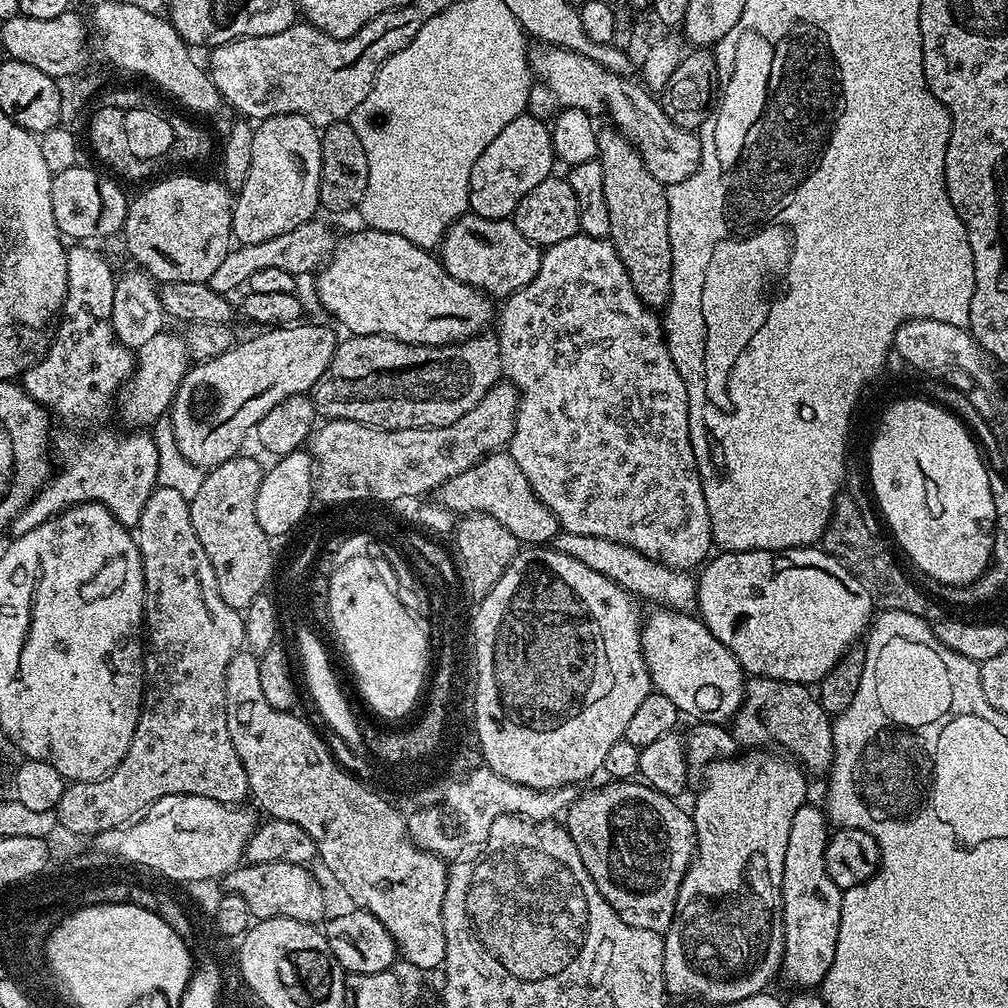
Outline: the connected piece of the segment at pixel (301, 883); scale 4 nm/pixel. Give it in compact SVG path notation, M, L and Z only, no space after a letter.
M290 862L245 863L223 877L222 884L228 887L225 889L231 895L243 898L248 907L248 915L253 921L285 916L298 922L316 924L325 919L324 896L308 871L305 865Z

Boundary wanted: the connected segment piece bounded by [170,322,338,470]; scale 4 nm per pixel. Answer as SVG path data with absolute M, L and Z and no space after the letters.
M304 323L257 331L260 332L257 336L241 339L224 353L189 367L172 399L170 425L178 450L194 467L211 470L241 455L244 439L253 435L258 422L278 402L311 393L316 387L336 353L337 329Z

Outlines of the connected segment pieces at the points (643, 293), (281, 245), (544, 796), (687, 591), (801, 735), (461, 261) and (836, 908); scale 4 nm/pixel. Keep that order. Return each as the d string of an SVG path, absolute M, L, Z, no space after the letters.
M618 130L611 131L601 131L598 135L598 159L602 174L606 178L606 210L610 210L610 239L630 274L630 280L640 296L640 301L653 310L660 310L668 303L672 277L672 251L668 237L668 193L665 185L661 184L658 178L654 178L650 170L646 170L646 162L640 157L639 150Z
M318 218L308 220L302 226L295 227L293 231L280 234L277 238L267 239L266 242L237 245L228 252L223 264L214 270L208 285L217 290L240 286L242 288L255 271L271 266L278 266L280 270L286 270L295 276L302 276L312 270L317 271L327 263L336 241L335 235L332 236L329 228L319 220Z
M487 766L468 773L466 778L433 779L419 796L403 801L402 815L408 837L422 850L434 852L446 862L471 862L484 851L484 843L499 816L520 816L523 820L551 820L567 813L578 795L575 787L538 790L510 782Z
M561 531L554 541L554 547L562 554L578 558L585 566L598 570L598 574L620 584L630 594L645 592L648 596L657 596L660 602L674 612L691 613L696 608L696 580L688 577L691 575L687 571L667 568L664 564L646 558L646 554L638 554L638 550L630 546L604 538L590 538Z
M765 676L751 677L744 686L744 701L730 721L732 737L740 746L772 746L784 744L785 753L791 754L809 773L827 773L832 767L832 725L833 721L825 712L821 701L814 695L813 689L803 684L782 682Z
M465 214L456 219L448 228L443 240L438 245L438 259L444 268L457 280L463 284L468 284L471 288L476 288L479 292L487 294L489 297L507 298L513 296L518 289L526 286L534 274L538 274L540 265L541 249L525 238L520 231L512 225L511 219L491 220L482 218L475 214Z
M805 802L794 814L794 826L790 826L790 842L786 846L786 862L782 874L782 910L784 911L784 959L782 977L796 990L816 990L824 983L828 971L836 961L836 947L840 934L840 919L844 906L844 892L826 874L826 846L830 835L830 821L823 807L815 808Z

